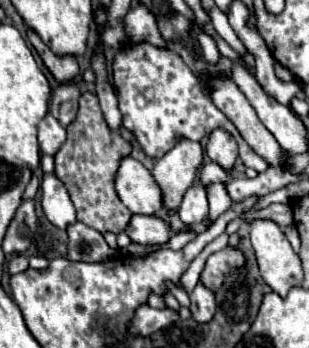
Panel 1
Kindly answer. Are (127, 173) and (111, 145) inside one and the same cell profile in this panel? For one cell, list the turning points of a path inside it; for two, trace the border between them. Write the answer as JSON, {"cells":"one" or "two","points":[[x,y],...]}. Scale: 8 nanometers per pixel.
{"cells":"two","points":[[130,155],[123,156],[123,159],[119,160],[119,165],[114,175],[114,187],[120,201],[133,214]]}

